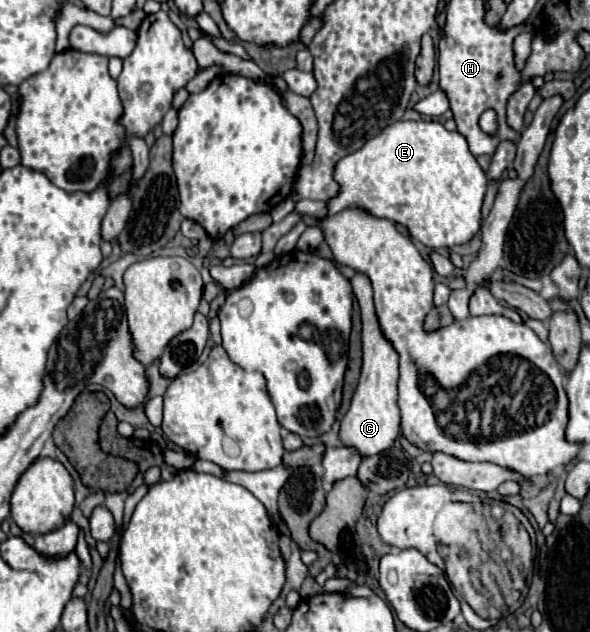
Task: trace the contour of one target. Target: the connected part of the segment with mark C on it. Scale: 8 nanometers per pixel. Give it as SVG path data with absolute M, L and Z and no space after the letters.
M355 274L351 278L353 294L361 308L363 322L363 370L359 376L359 384L355 388L351 406L341 420L339 428L339 444L347 448L355 448L363 458L375 456L383 450L389 450L399 436L399 408L397 408L397 352L389 348L389 342L381 336L381 328L377 328L377 316L373 312L373 290L365 276Z

